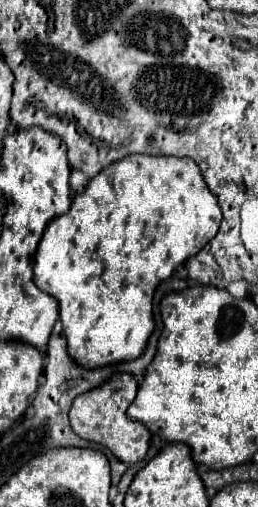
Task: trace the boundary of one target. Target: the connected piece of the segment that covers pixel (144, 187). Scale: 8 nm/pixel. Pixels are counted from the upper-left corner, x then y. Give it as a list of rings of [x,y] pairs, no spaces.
[[[131,154],[119,162],[113,162],[107,166],[103,172],[99,172],[81,194],[77,194],[71,202],[71,210],[59,218],[53,218],[47,224],[47,230],[39,242],[39,248],[35,252],[35,284],[51,294],[55,300],[59,300],[59,320],[63,326],[63,336],[67,340],[67,354],[75,360],[77,366],[81,368],[101,368],[107,364],[117,364],[117,362],[127,362],[135,360],[145,352],[147,340],[151,332],[155,330],[155,320],[153,320],[153,294],[155,288],[167,280],[177,266],[187,262],[191,256],[199,254],[201,248],[217,234],[221,224],[221,210],[217,206],[217,198],[209,192],[199,166],[195,166],[193,160],[189,158],[173,158],[173,156],[147,156],[147,154]]]

